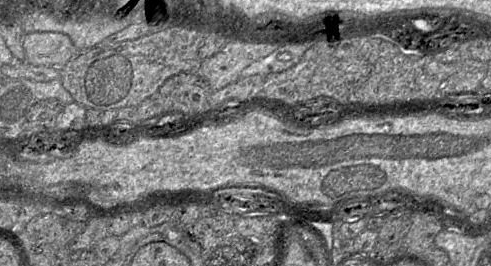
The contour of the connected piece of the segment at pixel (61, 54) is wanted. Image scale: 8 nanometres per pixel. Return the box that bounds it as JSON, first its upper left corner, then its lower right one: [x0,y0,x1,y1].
[23,32,81,66]

